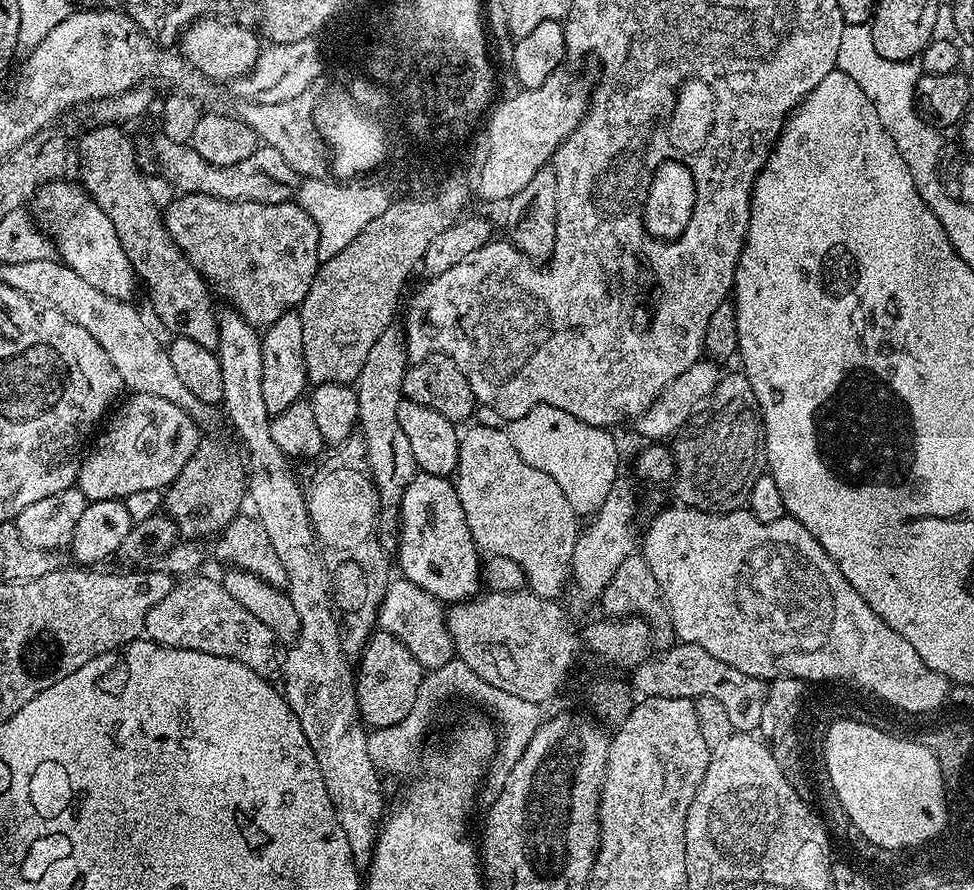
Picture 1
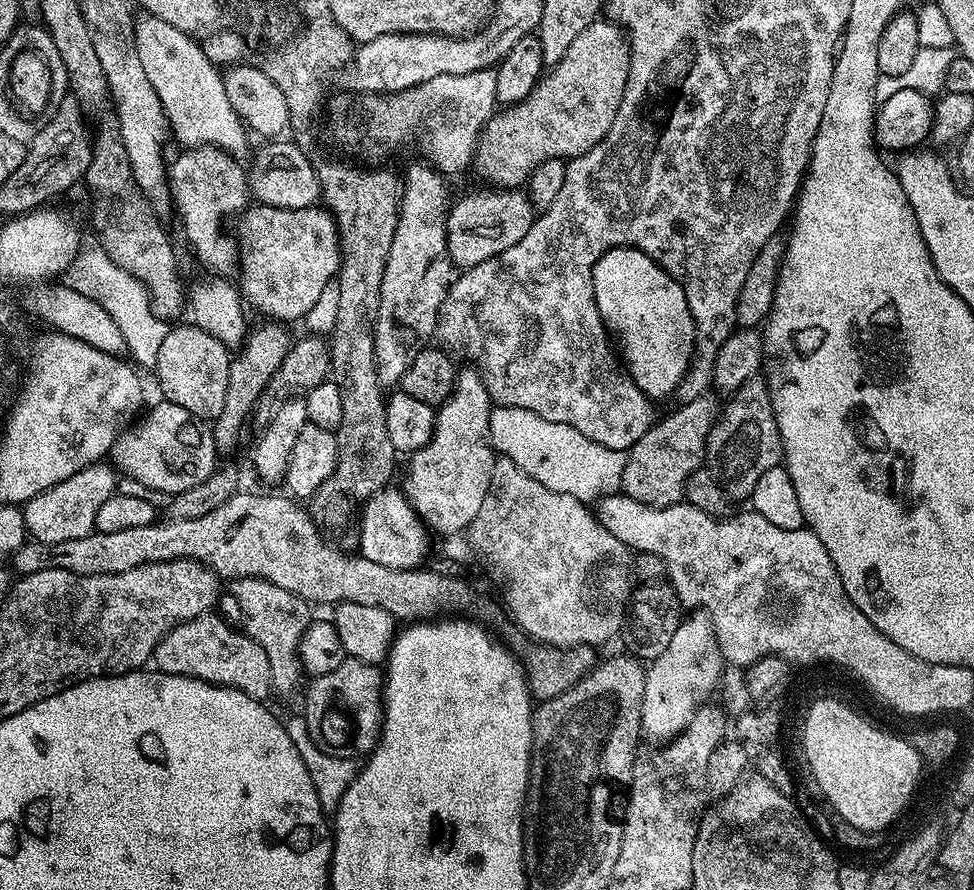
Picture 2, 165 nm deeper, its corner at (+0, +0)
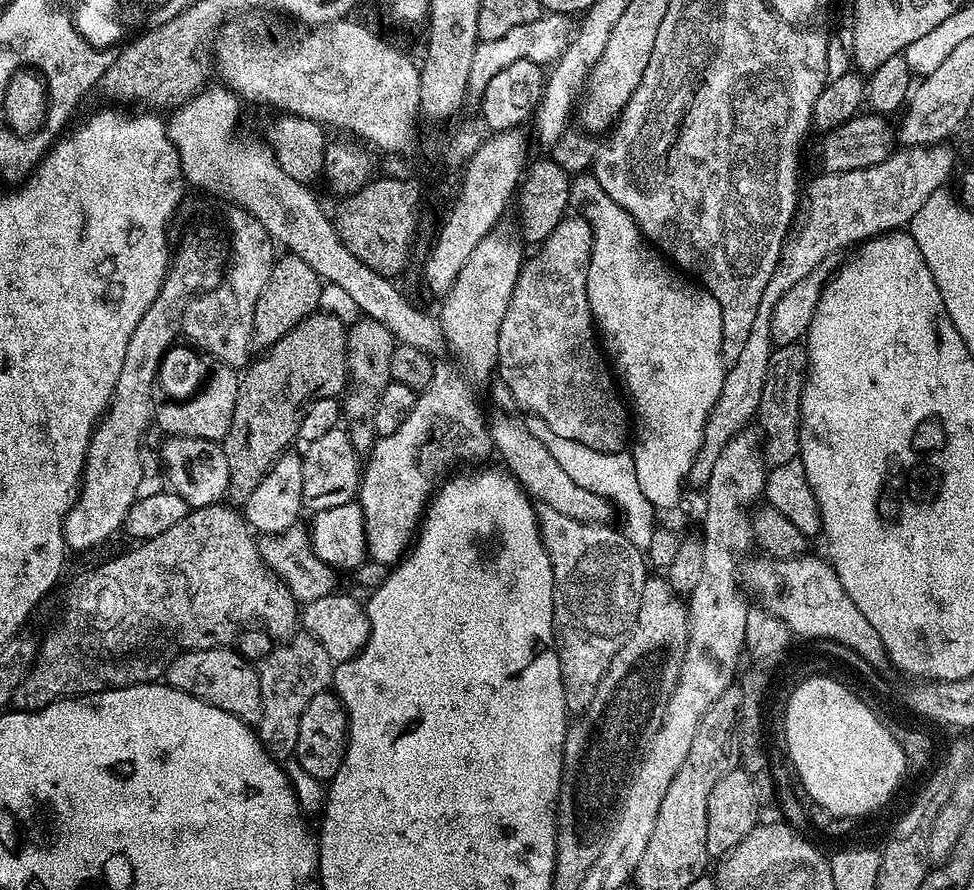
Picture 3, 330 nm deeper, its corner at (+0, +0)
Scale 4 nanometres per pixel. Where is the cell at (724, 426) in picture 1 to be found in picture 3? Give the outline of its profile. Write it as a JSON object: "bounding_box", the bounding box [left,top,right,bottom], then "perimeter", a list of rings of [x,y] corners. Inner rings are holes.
{"bounding_box":[758,343,808,466],"perimeter":[[[803,343],[773,347],[766,374],[766,386],[762,386],[762,402],[758,413],[765,465],[775,466],[790,462],[800,455],[800,403],[807,371],[808,349]]]}

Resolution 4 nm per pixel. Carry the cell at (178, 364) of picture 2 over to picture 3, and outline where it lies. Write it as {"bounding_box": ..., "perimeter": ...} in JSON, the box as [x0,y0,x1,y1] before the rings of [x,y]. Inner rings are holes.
{"bounding_box":[154,346,240,441],"perimeter":[[[173,346],[164,355],[163,371],[188,372],[184,380],[180,376],[165,375],[162,384],[168,387],[168,392],[173,400],[164,400],[155,405],[154,424],[162,431],[168,432],[169,437],[189,436],[190,438],[202,438],[203,440],[223,441],[230,430],[230,422],[234,418],[234,402],[238,402],[238,386],[240,376],[237,369],[228,364],[217,363],[216,369],[209,374],[208,380],[200,381],[192,372],[200,372],[204,368],[205,357],[198,354],[192,346],[180,348]],[[204,359],[204,360],[203,360]],[[165,379],[165,380],[164,380]]]}

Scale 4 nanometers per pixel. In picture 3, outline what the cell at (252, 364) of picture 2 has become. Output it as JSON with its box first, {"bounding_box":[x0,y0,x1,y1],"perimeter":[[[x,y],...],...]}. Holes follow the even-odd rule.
{"bounding_box":[252,254,322,349],"perimeter":[[[291,254],[273,259],[270,278],[266,282],[266,290],[258,294],[258,302],[254,306],[254,322],[252,323],[252,342],[257,349],[269,348],[282,334],[313,315],[320,306],[320,289],[322,281],[320,276],[302,262],[302,258]]]}

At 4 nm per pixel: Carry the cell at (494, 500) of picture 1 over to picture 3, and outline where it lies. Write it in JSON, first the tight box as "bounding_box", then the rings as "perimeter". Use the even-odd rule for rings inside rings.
{"bounding_box":[538,507,650,714],"perimeter":[[[546,507],[539,509],[538,519],[540,537],[546,546],[546,554],[550,554],[550,566],[554,570],[554,627],[566,706],[569,713],[582,714],[590,702],[594,702],[594,690],[598,690],[598,682],[602,682],[614,654],[618,654],[634,630],[638,606],[642,602],[642,586],[649,578],[650,568],[645,553],[627,535],[624,537],[622,533],[607,528],[607,523],[583,524]]]}

